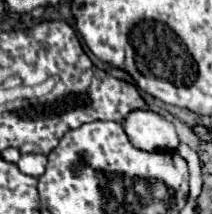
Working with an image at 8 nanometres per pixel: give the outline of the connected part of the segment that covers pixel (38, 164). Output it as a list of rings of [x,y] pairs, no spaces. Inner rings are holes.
[[[24,154],[18,162],[20,172],[34,178],[40,178],[40,174],[44,174],[44,166],[46,166],[46,156],[42,154]]]

